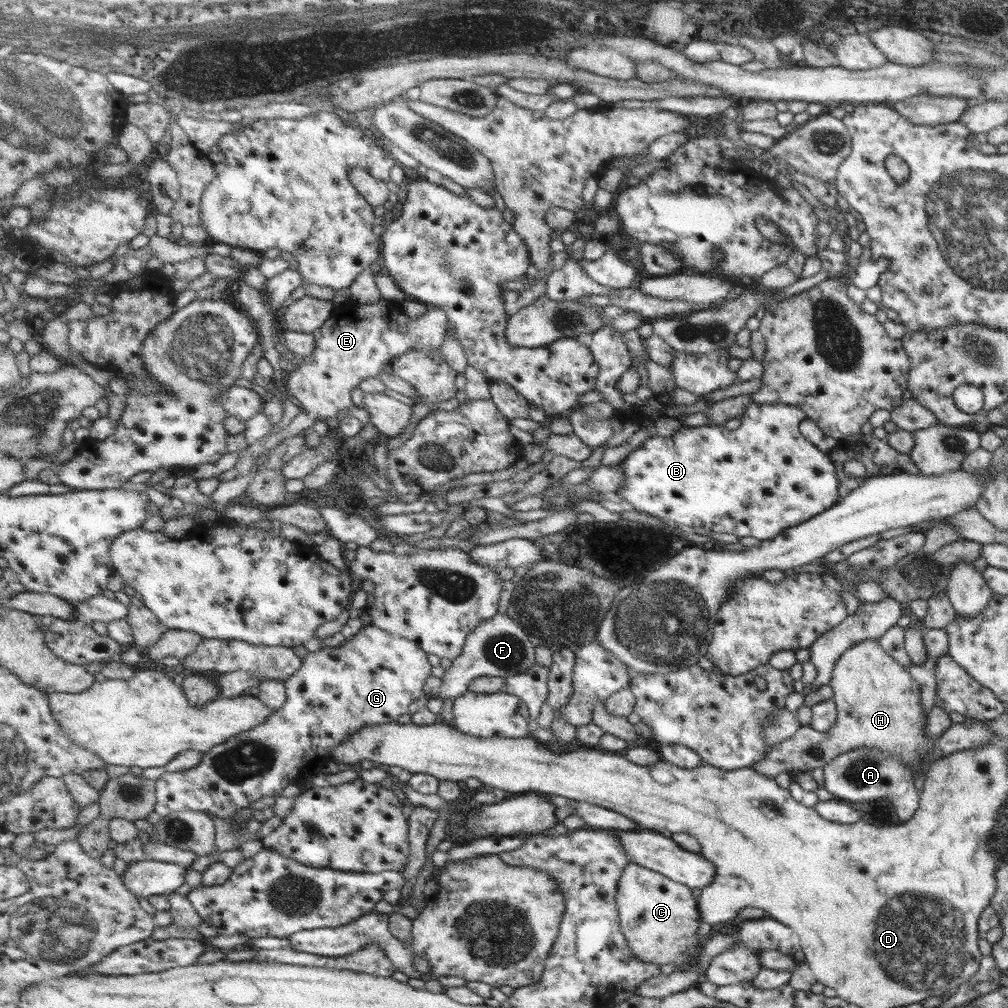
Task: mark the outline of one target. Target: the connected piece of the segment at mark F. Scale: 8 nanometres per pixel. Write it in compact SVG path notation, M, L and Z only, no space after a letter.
M498 614L485 621L468 637L464 654L453 660L451 669L446 671L437 698L454 700L470 691L470 684L481 676L500 676L510 678L530 670L536 664L536 646L546 643L536 636L529 635L510 614Z

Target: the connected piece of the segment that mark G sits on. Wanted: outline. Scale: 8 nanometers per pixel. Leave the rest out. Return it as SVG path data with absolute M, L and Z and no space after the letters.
M370 625L364 627L356 636L347 639L343 644L337 647L324 646L319 651L308 653L304 658L304 666L302 670L296 674L296 676L289 678L285 684L288 688L288 700L284 709L276 711L272 714L266 722L256 726L249 732L238 734L233 738L230 738L227 742L222 742L219 746L212 748L211 752L205 754L204 760L199 766L192 768L191 770L184 770L183 772L168 772L166 771L162 777L157 781L157 792L159 798L159 804L157 806L157 813L163 818L172 814L172 812L181 810L196 810L205 811L208 814L213 814L219 818L233 819L238 810L248 806L251 807L254 802L262 800L264 796L282 796L282 792L288 788L288 786L297 785L304 780L306 776L316 776L320 773L326 773L328 770L328 764L334 760L335 750L338 746L348 743L356 734L362 733L367 727L377 725L388 725L391 723L398 723L398 718L404 714L413 716L417 714L422 708L428 706L430 696L426 694L426 684L428 684L428 678L433 675L434 666L430 664L428 660L429 652L424 650L418 642L408 640L400 635L392 634L379 626Z

